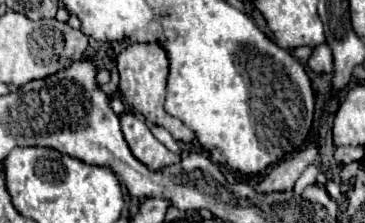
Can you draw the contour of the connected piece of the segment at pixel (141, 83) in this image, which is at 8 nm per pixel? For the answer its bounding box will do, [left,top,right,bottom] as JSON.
[116,42,194,142]

